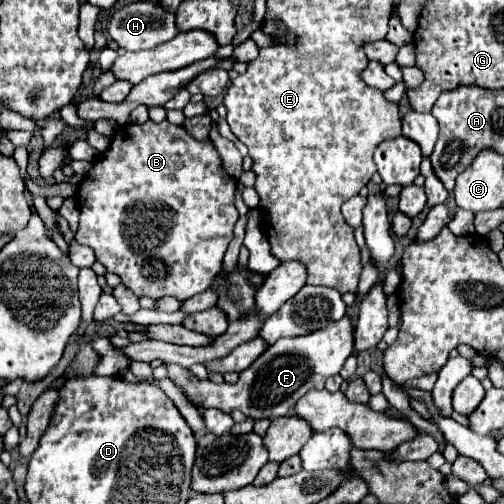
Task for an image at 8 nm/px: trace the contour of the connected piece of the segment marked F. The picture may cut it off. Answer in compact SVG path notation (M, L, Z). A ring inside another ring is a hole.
M345 315L341 321L333 321L327 327L307 333L305 337L281 339L269 345L263 355L259 355L245 371L239 373L239 381L235 385L223 383L215 385L209 379L199 379L191 369L183 369L177 363L163 361L161 365L167 369L167 377L185 393L185 397L199 409L221 409L231 413L233 409L243 411L251 419L275 419L289 415L289 409L309 391L323 389L325 379L337 375L353 353L353 325L351 317ZM269 391L269 395L267 395Z

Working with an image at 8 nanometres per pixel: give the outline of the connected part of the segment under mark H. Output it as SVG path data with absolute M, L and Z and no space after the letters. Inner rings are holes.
M133 1L129 5L123 5L113 11L111 19L105 25L105 31L109 39L113 39L119 47L125 51L141 51L141 49L153 49L165 41L171 41L177 35L175 27L175 15L165 13L159 5L151 1Z

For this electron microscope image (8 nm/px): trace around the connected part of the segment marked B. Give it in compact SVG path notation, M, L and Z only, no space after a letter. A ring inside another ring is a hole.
M147 121L145 125L131 125L123 127L115 133L111 147L95 161L93 169L85 175L83 183L79 185L79 203L81 203L81 217L79 217L79 229L75 233L75 239L81 245L87 245L95 251L95 257L101 265L105 265L107 271L115 273L123 285L127 285L137 297L149 297L153 301L161 299L161 297L175 297L179 301L185 301L197 293L203 293L211 287L211 281L215 279L215 275L221 271L221 263L223 263L223 255L227 251L229 241L233 239L233 227L235 221L239 219L239 213L233 205L233 195L235 195L235 179L223 169L221 165L221 157L215 149L215 145L211 141L195 141L183 127L179 125L171 125L169 121L163 123L153 123Z

